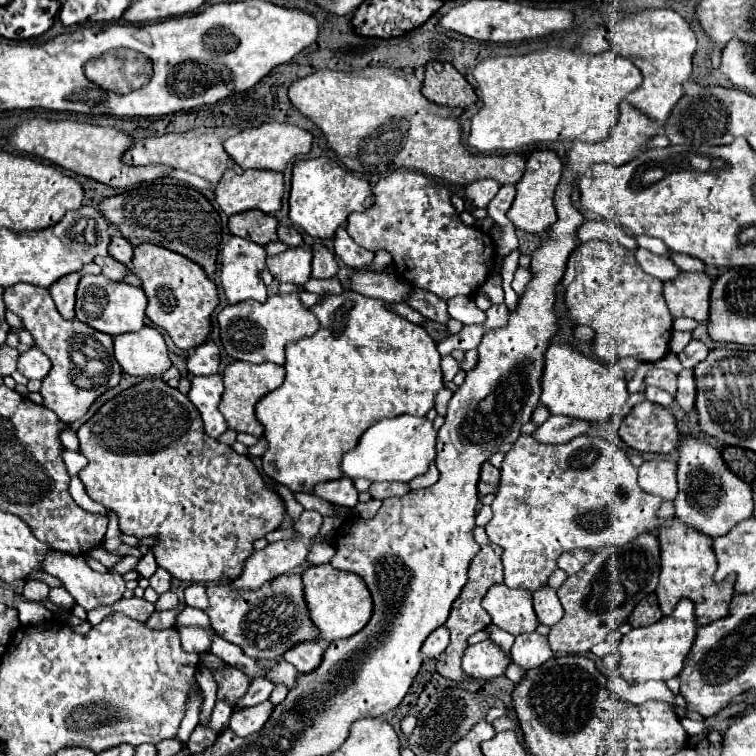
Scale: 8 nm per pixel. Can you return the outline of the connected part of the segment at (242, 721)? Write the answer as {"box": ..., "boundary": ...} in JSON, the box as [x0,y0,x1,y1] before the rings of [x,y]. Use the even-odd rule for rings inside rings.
{"box":[230,700,274,736],"boundary":[[[270,700],[258,704],[258,706],[252,706],[252,708],[244,708],[244,710],[236,710],[232,712],[232,718],[230,718],[230,728],[238,734],[238,736],[248,736],[252,732],[258,732],[266,720],[270,718],[274,706]]]}

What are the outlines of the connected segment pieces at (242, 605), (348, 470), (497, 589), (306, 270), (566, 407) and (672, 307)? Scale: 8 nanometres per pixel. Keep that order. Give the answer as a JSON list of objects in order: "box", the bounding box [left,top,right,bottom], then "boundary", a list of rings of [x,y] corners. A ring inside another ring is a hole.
[{"box":[206,574,322,660],"boundary":[[[284,574],[268,584],[262,584],[260,590],[244,590],[232,588],[230,584],[208,584],[208,608],[206,614],[210,618],[212,630],[240,646],[246,656],[258,660],[278,660],[288,648],[294,648],[302,640],[322,640],[320,632],[316,632],[310,616],[308,606],[304,600],[304,584],[300,574]]]},{"box":[342,416,436,482],"boundary":[[[394,416],[384,418],[370,426],[358,446],[344,454],[342,470],[346,478],[368,478],[372,482],[410,482],[416,476],[428,472],[428,466],[436,458],[436,430],[428,418],[418,416]]]},{"box":[482,584,538,636],"boundary":[[[496,584],[484,596],[482,606],[492,616],[492,624],[512,636],[534,632],[538,628],[532,594],[528,590],[512,590],[506,584]]]},{"box":[266,246,312,286],"boundary":[[[296,246],[288,248],[282,254],[268,256],[266,268],[278,282],[292,282],[304,286],[310,280],[310,262],[312,262],[312,248]]]},{"box":[540,344,628,424],"boundary":[[[554,344],[548,348],[540,402],[550,410],[550,414],[564,414],[604,424],[610,420],[614,410],[624,406],[626,400],[628,400],[626,378],[620,368],[588,358],[570,344]]]},{"box":[664,272,712,322],"boundary":[[[680,272],[672,284],[664,284],[664,300],[674,318],[686,316],[698,322],[708,320],[712,280],[706,272]]]}]

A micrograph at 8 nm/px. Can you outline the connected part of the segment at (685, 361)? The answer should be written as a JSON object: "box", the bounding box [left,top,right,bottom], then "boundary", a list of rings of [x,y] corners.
{"box":[678,340,708,368],"boundary":[[[692,340],[692,342],[678,354],[678,358],[680,358],[680,362],[682,362],[684,368],[694,368],[694,366],[700,364],[702,360],[706,360],[706,356],[708,356],[708,348],[706,348],[702,342],[698,342],[698,340]]]}

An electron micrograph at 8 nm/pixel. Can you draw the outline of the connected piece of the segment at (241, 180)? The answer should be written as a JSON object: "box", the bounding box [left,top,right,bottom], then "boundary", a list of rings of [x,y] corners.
{"box":[216,170,282,216],"boundary":[[[226,170],[216,186],[216,202],[228,216],[246,210],[262,210],[266,214],[278,212],[282,194],[282,174],[272,170],[244,170],[244,174]]]}

